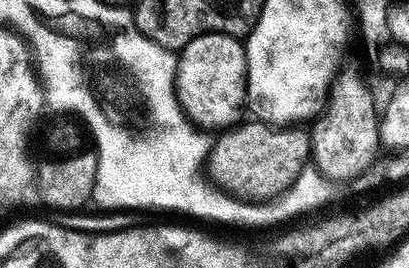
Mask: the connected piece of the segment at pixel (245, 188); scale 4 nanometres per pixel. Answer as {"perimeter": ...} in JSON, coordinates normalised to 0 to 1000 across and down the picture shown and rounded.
{"perimeter":[[[626,444],[604,451],[553,504],[533,507],[540,515],[523,534],[511,601],[506,571],[506,646],[511,631],[509,657],[533,709],[592,757],[658,757],[685,739],[694,705],[711,701],[743,638],[746,601],[751,616],[760,586],[756,496],[733,496],[726,474],[670,478]]]}

